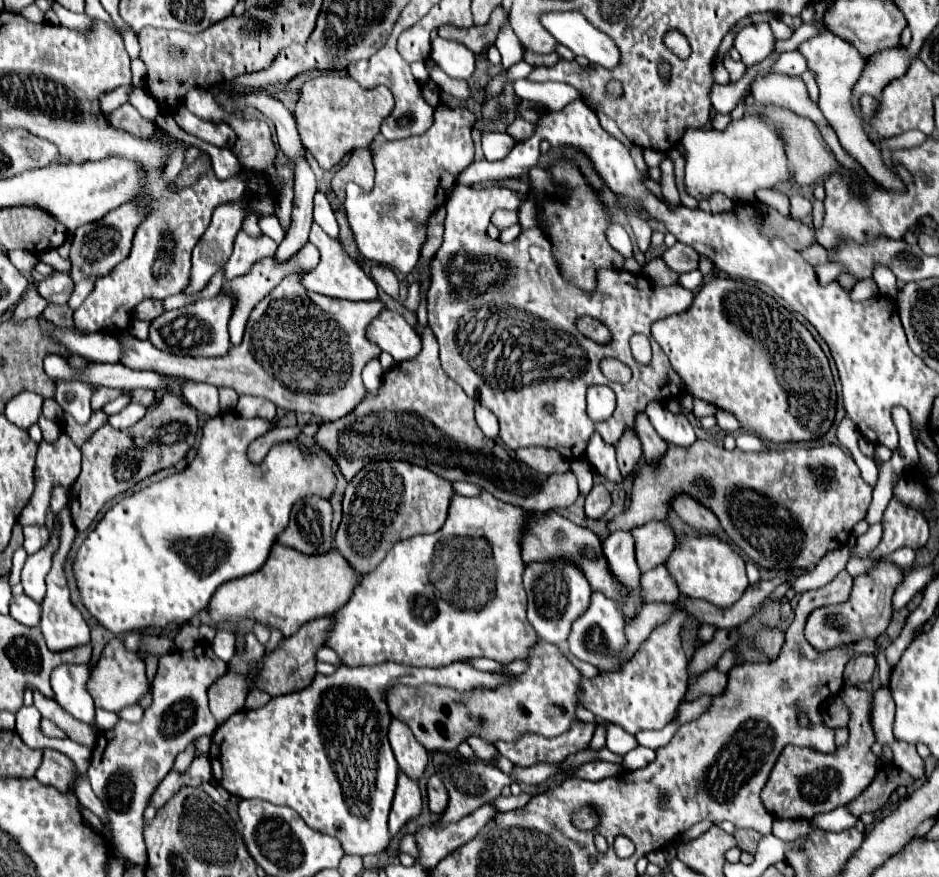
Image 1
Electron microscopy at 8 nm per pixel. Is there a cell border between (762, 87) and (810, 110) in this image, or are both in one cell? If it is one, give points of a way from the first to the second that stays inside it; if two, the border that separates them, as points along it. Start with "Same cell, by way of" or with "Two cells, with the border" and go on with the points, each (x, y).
Same cell, by way of (786, 91)

